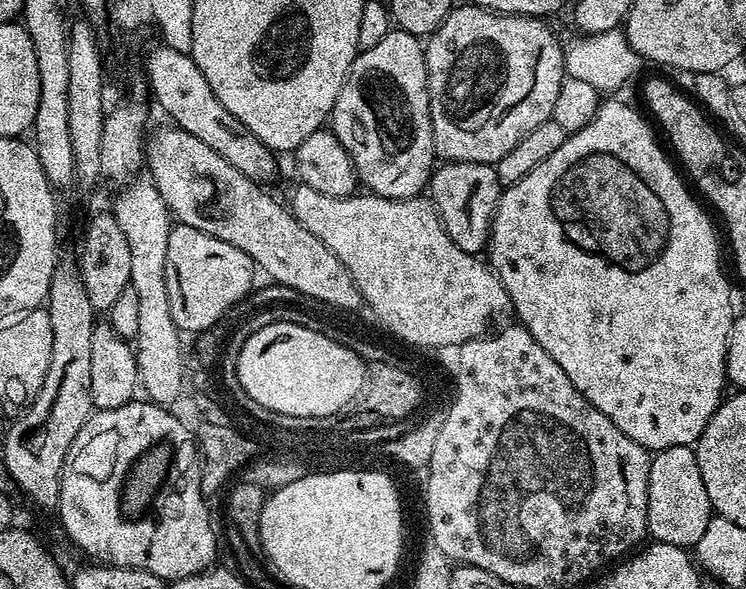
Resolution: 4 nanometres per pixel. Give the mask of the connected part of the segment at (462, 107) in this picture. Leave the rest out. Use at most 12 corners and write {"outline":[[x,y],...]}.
{"outline":[[453,7],[424,61],[432,146],[495,165],[552,118],[543,19]]}

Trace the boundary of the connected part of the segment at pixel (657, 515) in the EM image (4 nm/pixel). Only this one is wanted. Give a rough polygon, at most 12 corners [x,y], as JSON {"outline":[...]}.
{"outline":[[695,449],[652,456],[649,537],[695,547],[713,515]]}

